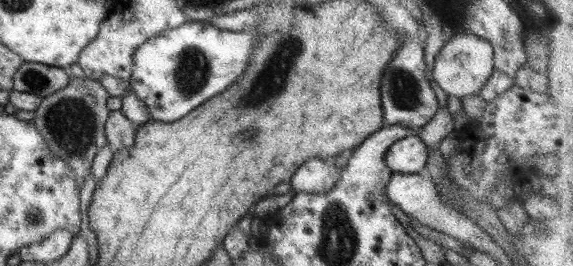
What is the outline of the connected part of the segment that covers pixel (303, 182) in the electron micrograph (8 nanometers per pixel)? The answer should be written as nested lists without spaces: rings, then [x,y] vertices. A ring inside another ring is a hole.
[[[312,158],[296,170],[296,176],[290,184],[295,192],[324,193],[336,185],[340,179],[339,172],[334,164],[328,164],[320,158]]]

